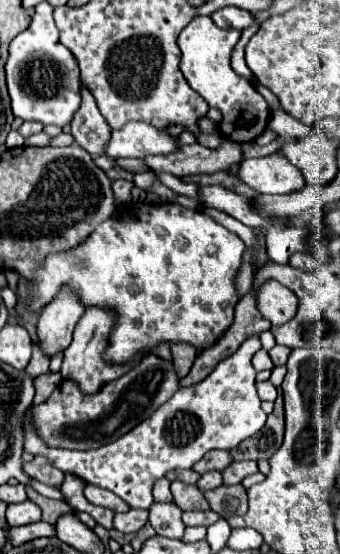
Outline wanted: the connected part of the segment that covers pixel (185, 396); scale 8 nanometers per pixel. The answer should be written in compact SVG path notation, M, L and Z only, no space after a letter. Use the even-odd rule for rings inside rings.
M251 336L229 358L225 358L209 378L197 386L179 388L169 402L165 402L153 416L137 424L133 432L121 436L109 446L89 452L77 450L47 450L41 438L29 426L31 414L25 418L25 452L47 456L53 466L71 472L81 480L111 490L123 498L131 508L149 508L153 504L153 482L175 468L191 468L209 450L231 450L249 436L257 434L267 414L261 410L261 400L255 388L255 368L251 366L253 354L261 348L259 336Z

